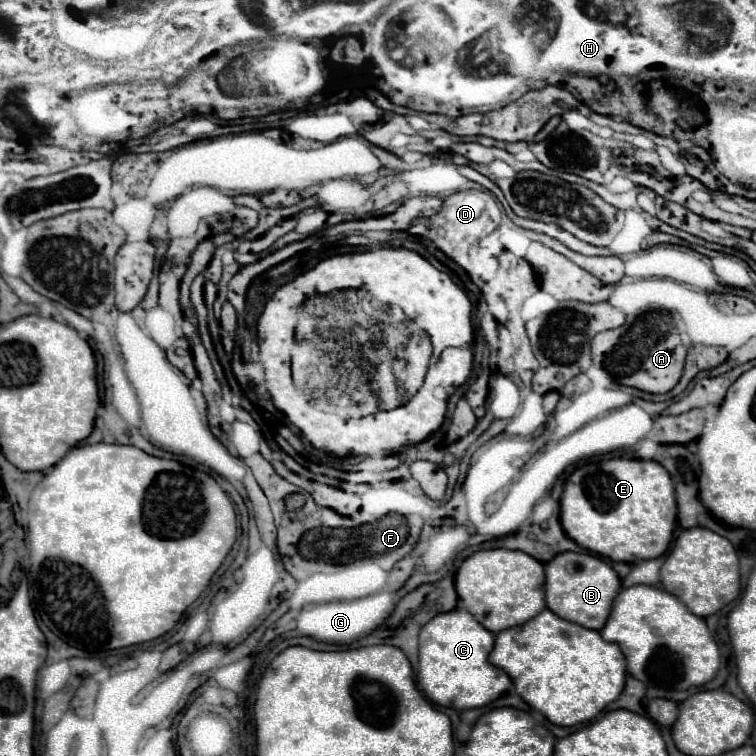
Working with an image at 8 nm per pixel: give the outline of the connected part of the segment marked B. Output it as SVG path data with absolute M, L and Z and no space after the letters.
M561 552L545 564L545 574L547 608L551 612L591 630L605 626L613 600L621 590L621 578L603 558L587 552Z

